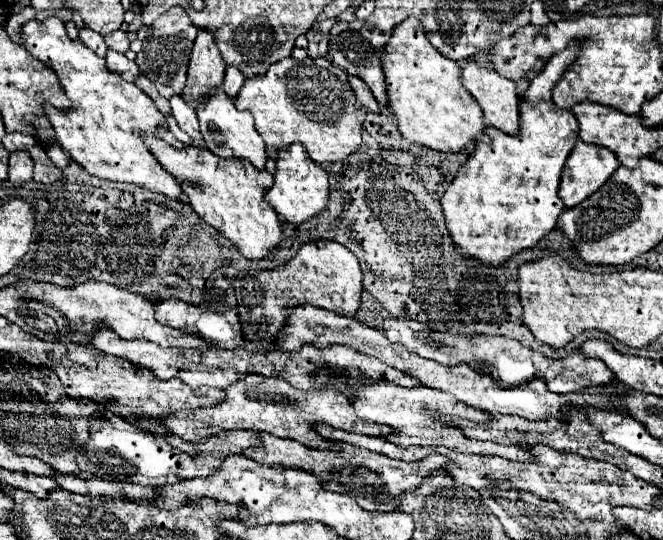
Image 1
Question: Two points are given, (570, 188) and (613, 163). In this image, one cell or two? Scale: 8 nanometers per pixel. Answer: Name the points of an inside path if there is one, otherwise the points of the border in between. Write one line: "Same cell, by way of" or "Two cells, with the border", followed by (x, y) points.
Same cell, by way of (596, 175)

